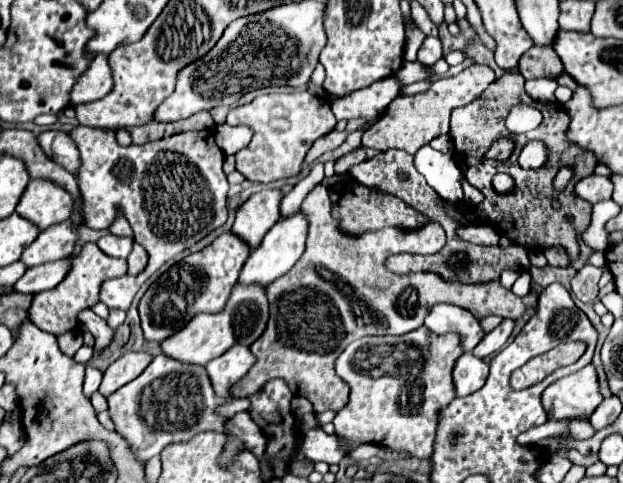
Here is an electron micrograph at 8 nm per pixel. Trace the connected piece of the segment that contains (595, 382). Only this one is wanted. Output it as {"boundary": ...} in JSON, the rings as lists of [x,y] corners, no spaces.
{"boundary":[[[593,364],[553,382],[543,392],[543,406],[549,418],[589,418],[599,404],[601,386]]]}

